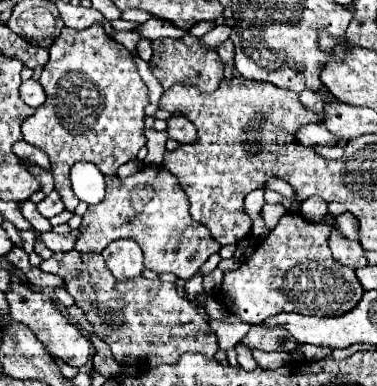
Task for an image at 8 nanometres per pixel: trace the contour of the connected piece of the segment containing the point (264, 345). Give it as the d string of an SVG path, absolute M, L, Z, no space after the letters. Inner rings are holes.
M254 325L246 333L246 337L240 341L248 349L258 349L258 351L292 351L296 347L294 337L286 333L286 329L268 329L266 325Z

